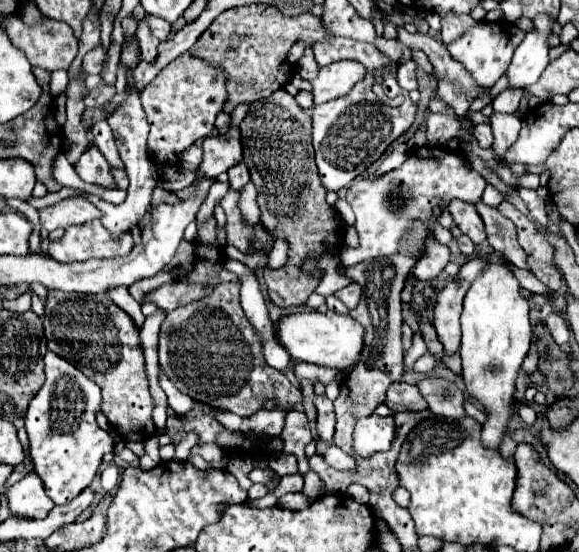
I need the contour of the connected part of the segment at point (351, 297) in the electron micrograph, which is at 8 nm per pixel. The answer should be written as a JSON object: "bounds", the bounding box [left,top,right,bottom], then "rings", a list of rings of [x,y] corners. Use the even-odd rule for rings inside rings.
{"bounds":[334,284,360,308],"rings":[[[350,284],[350,286],[342,288],[342,290],[338,290],[334,296],[340,298],[348,308],[356,308],[358,302],[360,302],[360,286],[358,284]]]}

